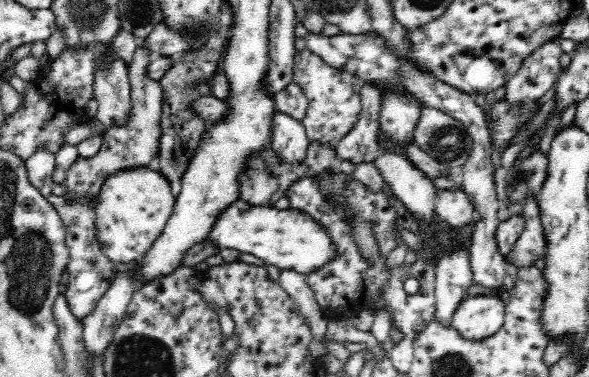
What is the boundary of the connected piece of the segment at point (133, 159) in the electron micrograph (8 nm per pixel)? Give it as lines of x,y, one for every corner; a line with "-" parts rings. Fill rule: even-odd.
144,38
137,39
137,46
132,55
132,61
128,63
127,70
132,94
132,117
126,127
112,127
106,129
102,137
102,145
98,155
94,157
78,158
66,170
66,178
63,185
66,186
66,195
63,197
76,198
83,196
97,197
100,186
112,173
121,169
148,166
149,162
158,152
159,137
161,136
161,105
163,98
162,85
156,79
152,79
148,73
150,63
158,55
152,52

